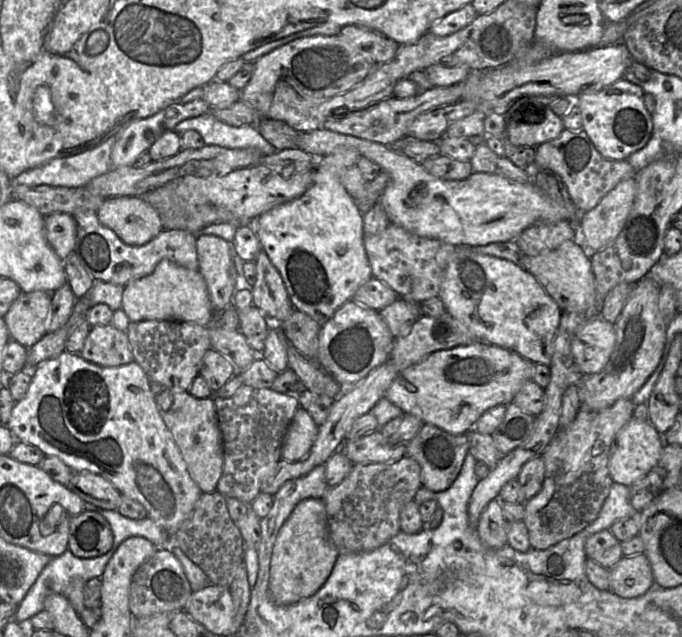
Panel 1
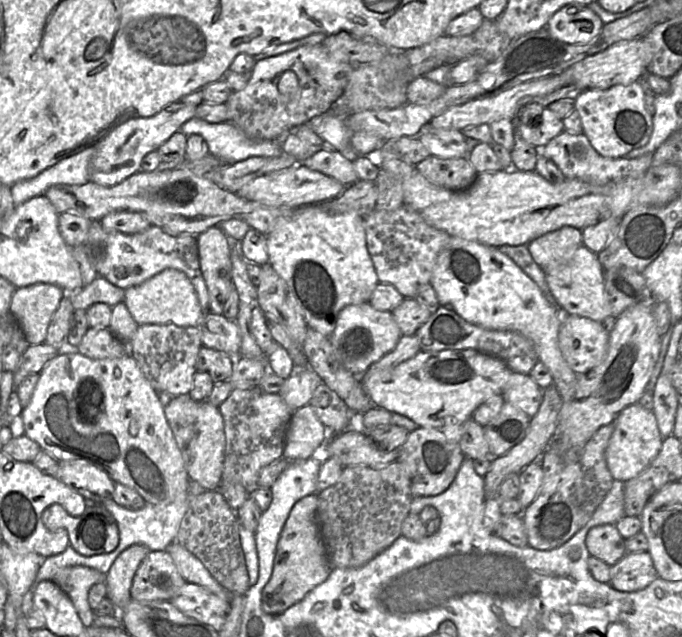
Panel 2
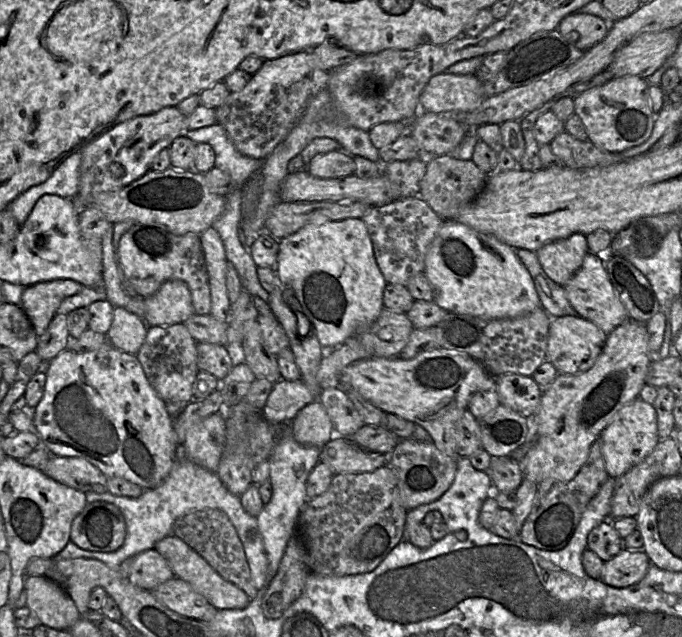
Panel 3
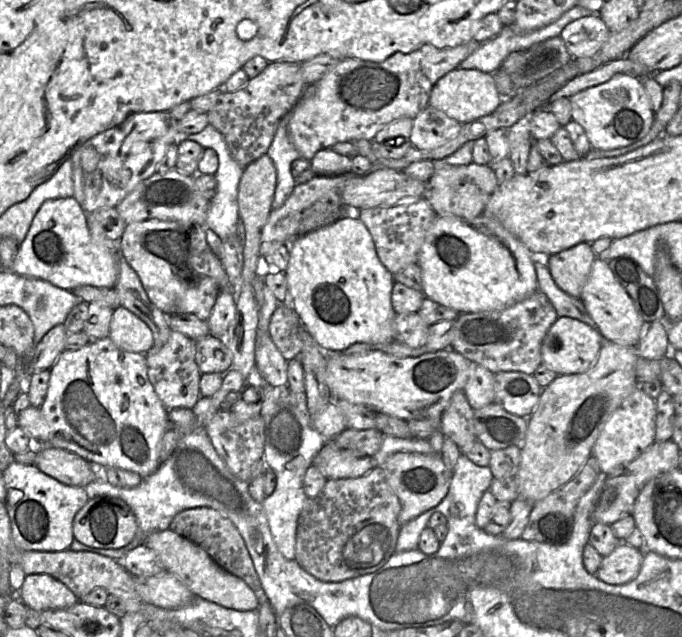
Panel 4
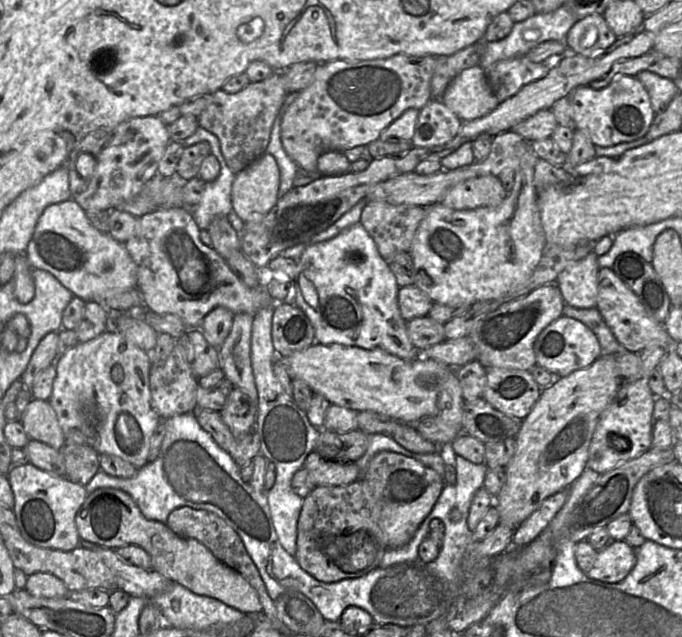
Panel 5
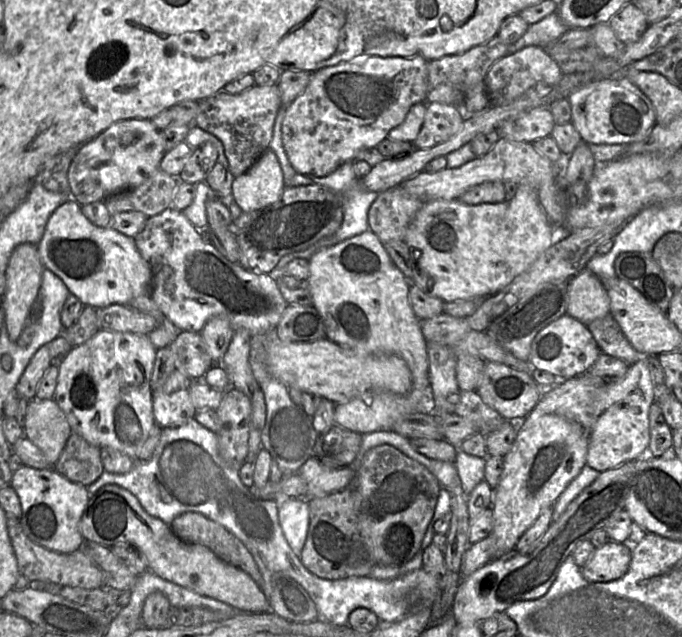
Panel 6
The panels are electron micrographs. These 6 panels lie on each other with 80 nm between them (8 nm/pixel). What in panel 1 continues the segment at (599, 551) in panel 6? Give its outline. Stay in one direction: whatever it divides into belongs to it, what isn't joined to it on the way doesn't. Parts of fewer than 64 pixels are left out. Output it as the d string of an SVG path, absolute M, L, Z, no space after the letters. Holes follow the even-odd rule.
M645 554L623 556L610 569L610 590L619 597L639 597L653 584L652 568Z

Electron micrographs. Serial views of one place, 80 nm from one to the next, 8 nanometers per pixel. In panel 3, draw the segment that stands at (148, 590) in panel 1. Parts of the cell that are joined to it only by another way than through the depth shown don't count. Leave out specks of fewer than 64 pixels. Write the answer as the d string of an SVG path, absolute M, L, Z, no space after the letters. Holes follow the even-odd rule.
M154 548L132 557L129 580L141 589L153 591L160 584L172 579L174 576L169 563Z

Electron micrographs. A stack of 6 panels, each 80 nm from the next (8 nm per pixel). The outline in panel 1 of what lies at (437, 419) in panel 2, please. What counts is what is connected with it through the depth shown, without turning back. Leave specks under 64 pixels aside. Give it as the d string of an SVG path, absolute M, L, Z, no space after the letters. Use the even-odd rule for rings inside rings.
M476 341L436 351L401 371L387 389L385 397L404 413L417 417L424 424L435 425L454 435L465 434L474 428L476 421L486 410L512 403L524 382L533 380L534 366L535 363L512 350Z

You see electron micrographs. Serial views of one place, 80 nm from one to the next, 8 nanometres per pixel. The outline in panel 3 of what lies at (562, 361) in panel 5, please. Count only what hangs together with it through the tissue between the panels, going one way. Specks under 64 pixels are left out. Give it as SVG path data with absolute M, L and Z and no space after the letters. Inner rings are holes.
M579 315L553 318L547 341L546 361L549 361L559 374L582 374L594 366L606 339L607 335L596 324Z

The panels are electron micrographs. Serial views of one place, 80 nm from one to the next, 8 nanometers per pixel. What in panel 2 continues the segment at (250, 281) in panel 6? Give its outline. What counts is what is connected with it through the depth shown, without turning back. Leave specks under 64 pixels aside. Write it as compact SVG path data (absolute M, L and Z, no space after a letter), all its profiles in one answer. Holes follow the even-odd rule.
M92 221L84 245L97 274L123 290L140 285L168 268L183 272L192 282L203 311L210 312L209 293L200 267L197 236L174 236L157 226L150 226L136 234L123 234L116 230L105 230L100 221Z

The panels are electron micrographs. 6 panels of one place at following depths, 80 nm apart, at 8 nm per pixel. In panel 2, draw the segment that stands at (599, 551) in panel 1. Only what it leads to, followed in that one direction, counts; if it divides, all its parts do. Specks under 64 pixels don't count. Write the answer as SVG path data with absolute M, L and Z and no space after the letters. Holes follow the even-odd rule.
M612 524L598 525L590 529L585 545L590 556L609 566L614 565L627 553L625 539Z

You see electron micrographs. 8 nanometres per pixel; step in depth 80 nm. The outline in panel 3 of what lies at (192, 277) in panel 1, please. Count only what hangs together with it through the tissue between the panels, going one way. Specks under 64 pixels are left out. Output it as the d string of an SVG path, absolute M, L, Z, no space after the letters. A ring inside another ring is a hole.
M170 280L146 298L147 326L183 324L195 314L191 292L181 280Z

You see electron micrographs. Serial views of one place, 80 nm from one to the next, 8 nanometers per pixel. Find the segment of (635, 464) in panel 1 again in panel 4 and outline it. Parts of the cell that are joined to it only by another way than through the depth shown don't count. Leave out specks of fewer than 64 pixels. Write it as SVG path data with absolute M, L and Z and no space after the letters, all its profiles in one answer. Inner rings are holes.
M638 387L612 413L602 428L591 455L595 457L600 472L609 474L617 467L638 458L656 442L655 434L656 400Z

